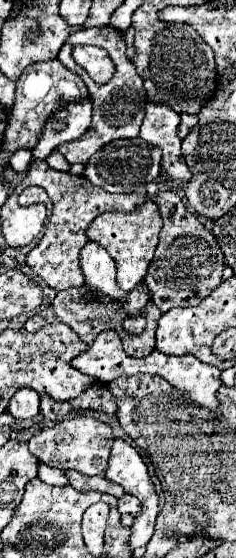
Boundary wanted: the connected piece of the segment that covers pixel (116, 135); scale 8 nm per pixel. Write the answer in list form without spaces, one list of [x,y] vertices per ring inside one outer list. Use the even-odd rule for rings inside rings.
[[[96,27],[96,29],[78,29],[76,33],[70,35],[70,39],[62,45],[60,53],[58,53],[58,59],[62,65],[66,65],[70,71],[74,71],[76,75],[82,77],[82,81],[86,83],[88,87],[88,93],[90,93],[90,99],[92,99],[92,125],[90,129],[76,141],[72,143],[62,143],[56,147],[56,151],[60,151],[70,163],[88,163],[88,159],[100,149],[104,147],[106,143],[110,141],[116,141],[116,139],[134,139],[138,137],[140,133],[140,123],[144,119],[144,105],[146,105],[146,93],[144,93],[144,85],[142,85],[142,79],[140,75],[136,73],[136,67],[134,63],[126,57],[126,43],[124,43],[124,37],[118,29],[114,27]],[[76,45],[96,45],[96,47],[102,47],[108,51],[114,67],[116,67],[116,73],[114,77],[104,83],[104,85],[98,85],[96,81],[90,79],[90,75],[74,61],[72,57],[72,49]]]

